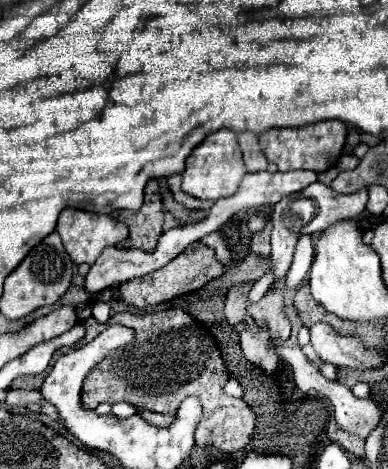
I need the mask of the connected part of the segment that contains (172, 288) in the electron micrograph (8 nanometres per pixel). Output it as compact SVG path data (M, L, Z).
M196 241L196 243L192 243L192 247L188 247L188 251L182 251L176 259L172 259L172 263L164 265L162 269L158 269L154 273L144 275L140 279L132 279L128 283L122 283L118 289L120 289L124 303L136 305L136 307L148 307L148 305L158 305L158 303L170 301L178 295L196 291L196 289L204 287L204 283L208 283L210 279L214 279L222 273L224 273L224 267L216 261L214 249Z

